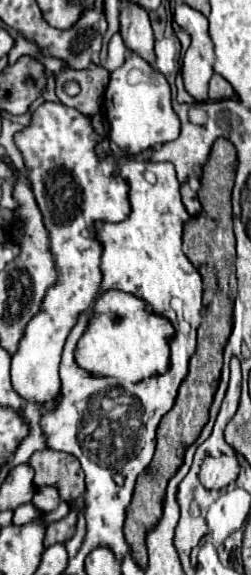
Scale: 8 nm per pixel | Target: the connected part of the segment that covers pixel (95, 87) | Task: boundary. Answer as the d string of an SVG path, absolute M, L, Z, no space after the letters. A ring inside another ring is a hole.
M89 66L85 70L73 70L73 68L63 68L61 72L55 74L55 92L57 98L71 108L77 108L85 116L95 116L101 110L103 102L103 92L109 82L109 72L103 66ZM67 80L77 80L81 86L79 96L67 96L63 92L63 82Z

